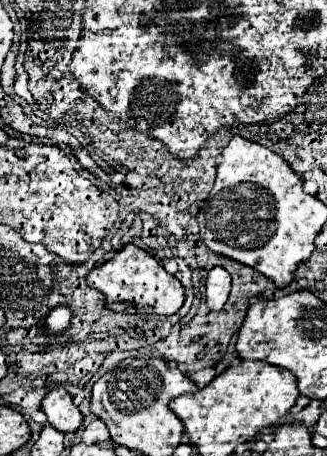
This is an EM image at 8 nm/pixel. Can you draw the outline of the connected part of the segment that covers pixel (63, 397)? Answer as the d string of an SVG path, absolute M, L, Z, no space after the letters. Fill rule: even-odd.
M60 385L54 387L44 399L42 399L42 411L48 417L48 423L60 429L62 433L74 433L84 421L84 415L80 409L72 403L72 397L68 391Z

